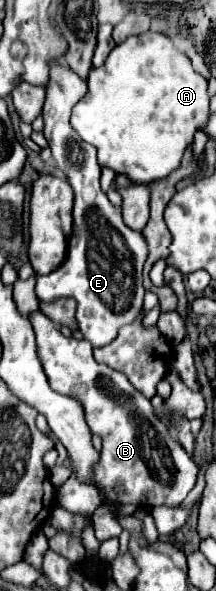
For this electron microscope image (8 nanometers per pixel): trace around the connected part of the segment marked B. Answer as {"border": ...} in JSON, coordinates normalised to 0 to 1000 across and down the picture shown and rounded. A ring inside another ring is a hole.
{"border":[[[144,531],[144,552],[171,569],[171,592],[181,606],[199,613],[208,633],[245,653],[245,660],[310,667],[329,673],[356,673],[394,694],[394,711],[421,728],[421,734],[468,738],[477,761],[458,768],[458,782],[431,788],[431,816],[468,829],[468,839],[505,849],[542,853],[616,853],[653,863],[699,863],[718,856],[829,856],[884,826],[903,822],[912,809],[912,785],[884,768],[856,765],[856,758],[819,748],[819,741],[792,734],[782,717],[736,707],[699,687],[699,677],[671,673],[653,663],[625,660],[625,653],[560,633],[551,626],[523,626],[486,616],[449,616],[431,606],[431,585],[403,575],[338,575],[301,572],[273,555],[208,535],[208,531]]]}

